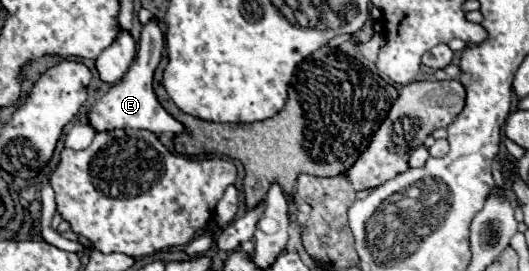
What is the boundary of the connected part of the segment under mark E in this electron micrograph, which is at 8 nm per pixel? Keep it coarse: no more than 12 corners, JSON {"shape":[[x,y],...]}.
{"shape":[[151,18],[137,56],[87,110],[95,132],[183,126],[153,92],[165,36]]}

